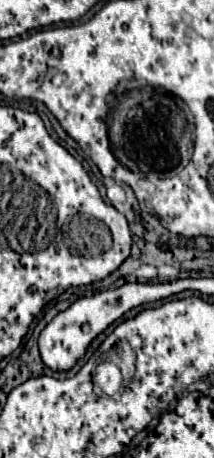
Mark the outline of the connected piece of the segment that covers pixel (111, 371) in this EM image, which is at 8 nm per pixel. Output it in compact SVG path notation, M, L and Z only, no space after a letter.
M100 361L94 379L96 379L96 383L102 387L102 391L106 395L118 393L120 387L124 385L122 375L120 375L120 369L118 369L118 365L114 361Z

